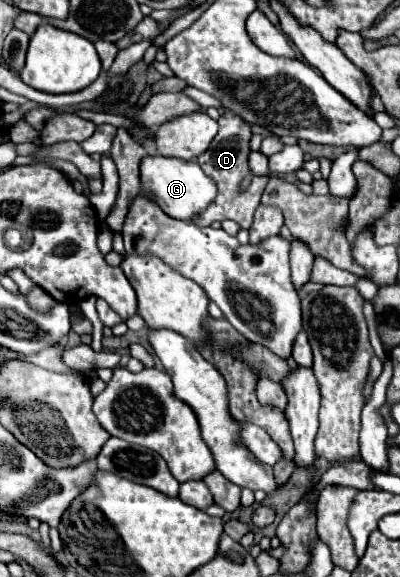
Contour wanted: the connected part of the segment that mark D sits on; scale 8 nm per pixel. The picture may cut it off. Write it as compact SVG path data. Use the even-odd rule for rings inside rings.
M226 111L220 119L218 119L218 135L216 135L216 141L212 141L212 145L204 151L204 155L198 157L198 163L200 167L204 169L204 173L208 177L212 177L218 185L218 195L216 199L208 205L208 209L204 213L200 213L198 217L192 219L192 223L196 225L210 225L212 221L224 221L224 219L232 219L236 221L240 227L248 229L254 221L254 211L258 209L260 205L260 197L264 193L264 187L268 183L268 175L260 177L260 175L252 175L250 171L250 165L248 165L248 155L250 155L250 137L252 137L252 129L250 125L240 119L238 115ZM252 175L252 183L250 183L250 189L246 193L238 193L238 185L244 177Z

